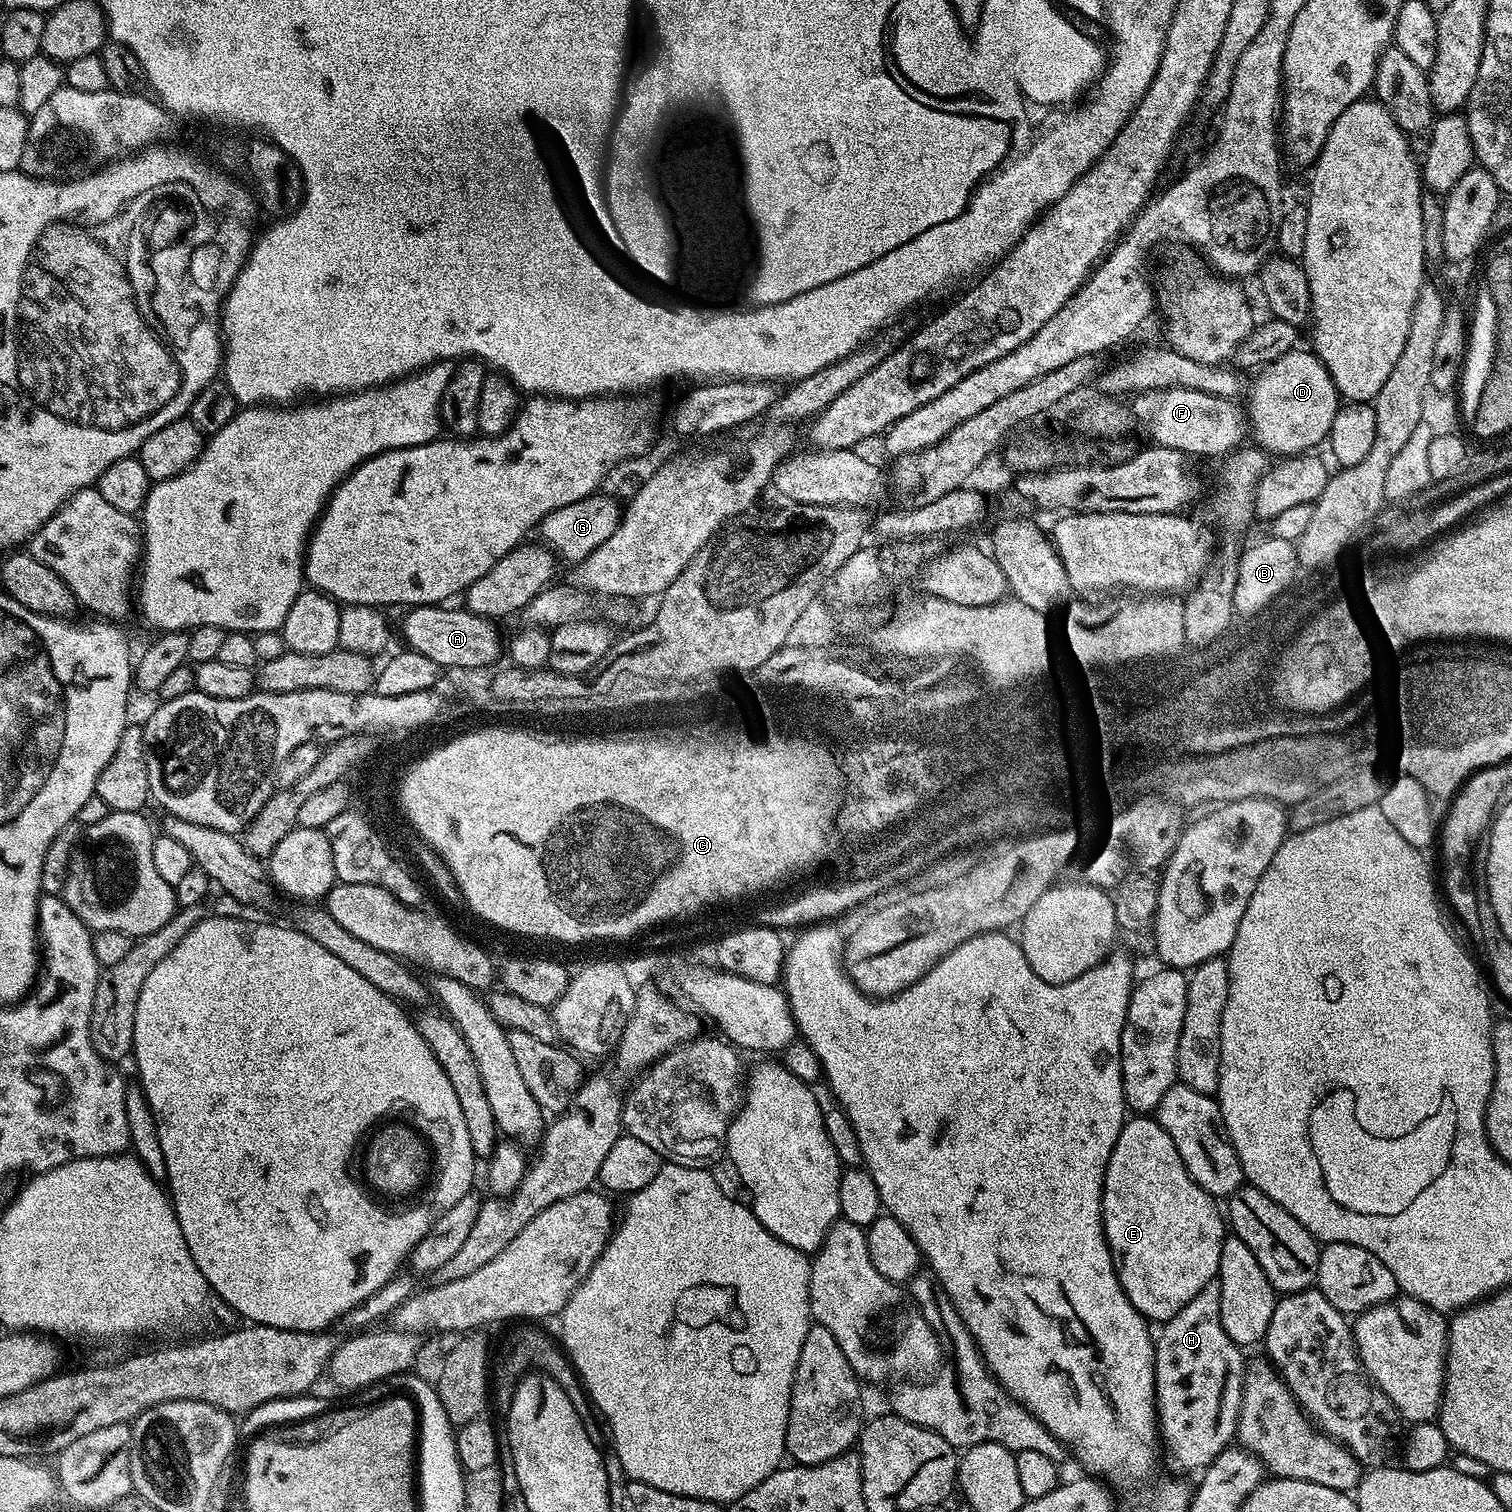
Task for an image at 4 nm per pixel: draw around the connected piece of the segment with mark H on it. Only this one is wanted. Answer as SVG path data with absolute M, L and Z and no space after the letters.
M1195 1296L1190 1298L1190 1302L1186 1302L1186 1306L1182 1306L1182 1310L1178 1310L1178 1314L1174 1314L1174 1318L1170 1318L1163 1325L1164 1328L1154 1340L1156 1349L1156 1414L1158 1417L1158 1427L1160 1430L1160 1438L1162 1441L1163 1451L1166 1453L1166 1460L1169 1460L1174 1467L1177 1468L1177 1473L1188 1474L1184 1472L1192 1472L1203 1470L1211 1464L1212 1460L1225 1448L1229 1447L1237 1439L1237 1428L1239 1426L1240 1407L1243 1402L1243 1386L1244 1373L1246 1367L1246 1359L1244 1360L1242 1348L1234 1343L1230 1335L1223 1329L1222 1319L1219 1313L1219 1297L1202 1297Z

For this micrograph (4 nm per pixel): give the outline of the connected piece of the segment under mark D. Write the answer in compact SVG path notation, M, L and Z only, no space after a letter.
M1297 350L1290 354L1284 354L1282 358L1278 358L1272 364L1265 364L1255 373L1256 381L1251 381L1250 387L1247 389L1246 397L1248 396L1248 404L1246 403L1246 420L1250 425L1250 436L1252 436L1257 445L1264 450L1264 452L1271 454L1276 458L1289 458L1292 456L1299 456L1301 454L1311 453L1316 450L1319 444L1323 445L1328 439L1330 434L1330 426L1334 426L1334 418L1336 417L1336 411L1342 407L1342 397L1339 392L1336 391L1336 384L1330 378L1328 368L1321 360L1318 359L1315 352L1311 350Z

